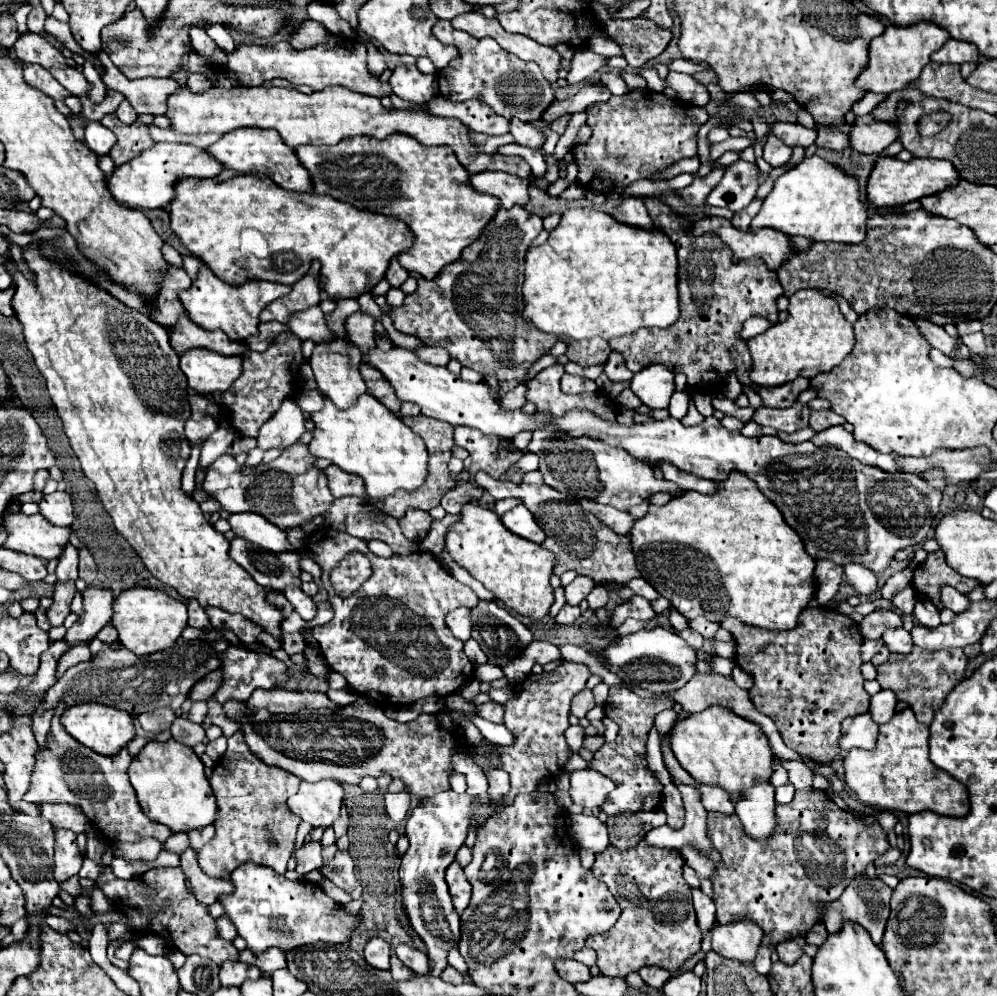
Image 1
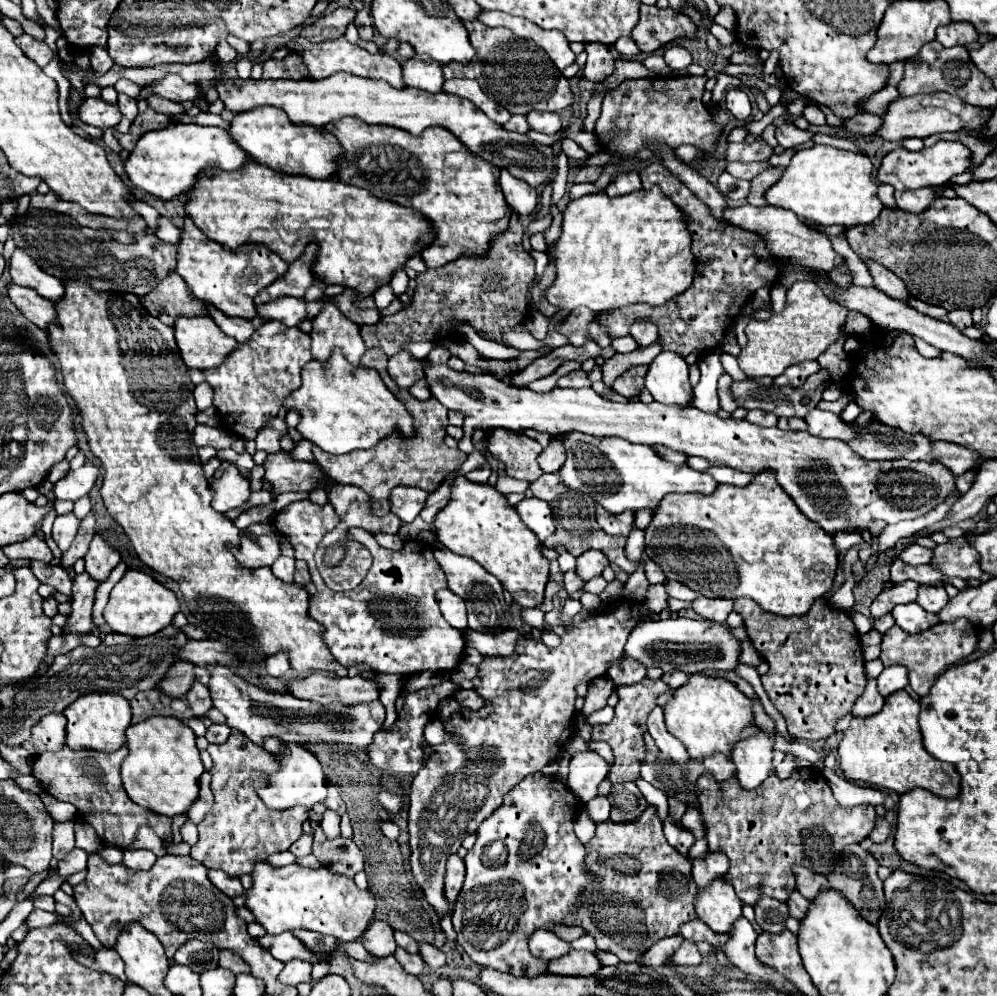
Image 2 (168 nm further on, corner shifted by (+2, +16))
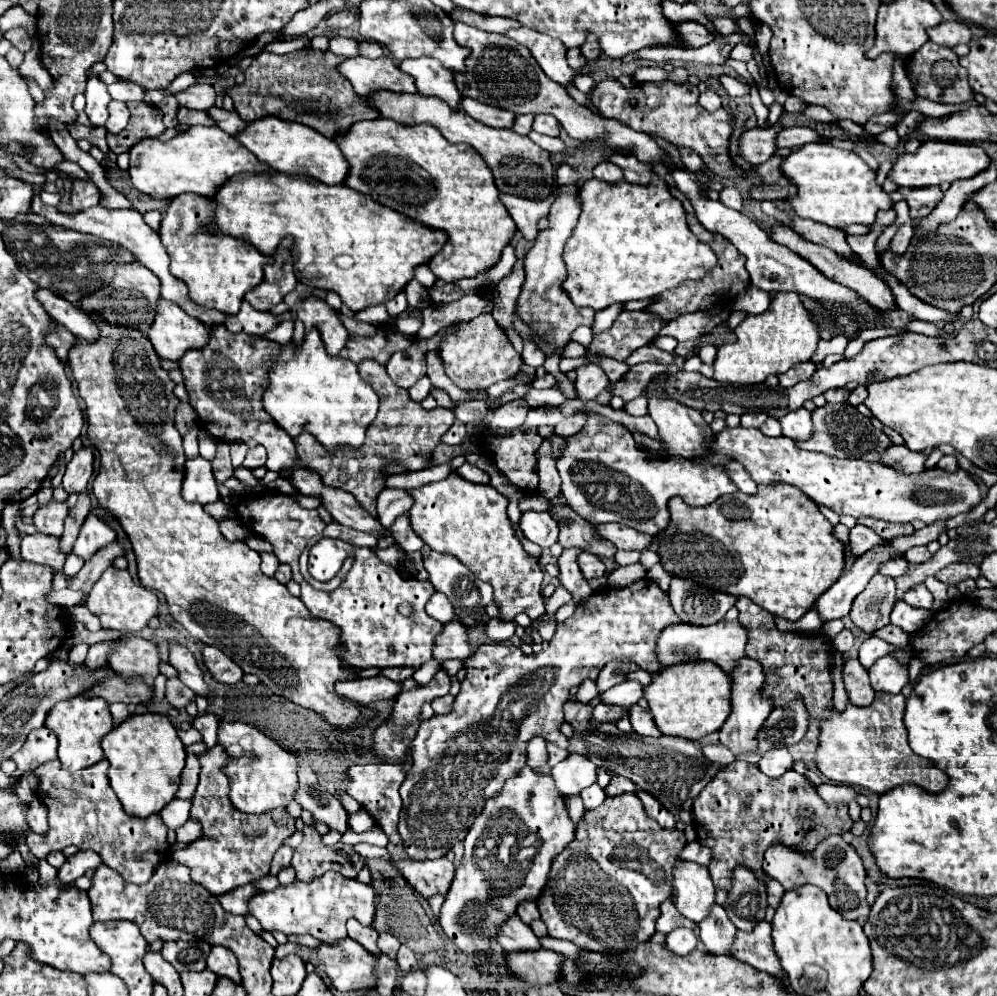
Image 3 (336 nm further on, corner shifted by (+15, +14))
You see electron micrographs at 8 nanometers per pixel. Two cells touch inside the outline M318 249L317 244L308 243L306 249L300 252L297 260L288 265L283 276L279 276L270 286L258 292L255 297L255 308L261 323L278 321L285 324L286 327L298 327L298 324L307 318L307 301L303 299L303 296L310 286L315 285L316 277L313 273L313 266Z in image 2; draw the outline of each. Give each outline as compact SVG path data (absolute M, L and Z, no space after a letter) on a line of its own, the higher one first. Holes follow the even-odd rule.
M308 243L297 260L288 265L283 276L279 276L270 286L258 292L255 305L267 304L271 300L282 297L303 299L306 290L315 285L316 277L313 273L313 266L318 249L317 244Z
M282 297L267 304L255 305L255 308L261 323L278 321L286 327L298 327L307 318L306 303L304 299Z

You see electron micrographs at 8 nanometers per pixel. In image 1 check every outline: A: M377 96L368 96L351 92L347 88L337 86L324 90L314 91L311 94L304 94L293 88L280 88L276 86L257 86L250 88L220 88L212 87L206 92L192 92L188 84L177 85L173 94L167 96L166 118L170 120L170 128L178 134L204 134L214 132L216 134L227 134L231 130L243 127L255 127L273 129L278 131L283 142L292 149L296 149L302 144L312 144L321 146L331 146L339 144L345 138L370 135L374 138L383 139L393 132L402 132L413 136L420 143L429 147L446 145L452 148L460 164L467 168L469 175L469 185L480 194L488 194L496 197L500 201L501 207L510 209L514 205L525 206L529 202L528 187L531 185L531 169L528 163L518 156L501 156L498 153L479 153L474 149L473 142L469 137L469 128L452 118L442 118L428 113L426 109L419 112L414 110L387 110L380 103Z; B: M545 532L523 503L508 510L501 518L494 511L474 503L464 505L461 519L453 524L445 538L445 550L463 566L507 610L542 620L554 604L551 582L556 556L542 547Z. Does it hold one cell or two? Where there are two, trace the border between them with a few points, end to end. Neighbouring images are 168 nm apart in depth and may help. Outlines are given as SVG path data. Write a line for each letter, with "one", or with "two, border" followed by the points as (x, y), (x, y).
A: two, border (468, 174), (484, 169), (492, 169), (508, 171), (521, 178), (529, 178)
B: two, border (501, 518), (500, 522), (513, 534), (540, 544)

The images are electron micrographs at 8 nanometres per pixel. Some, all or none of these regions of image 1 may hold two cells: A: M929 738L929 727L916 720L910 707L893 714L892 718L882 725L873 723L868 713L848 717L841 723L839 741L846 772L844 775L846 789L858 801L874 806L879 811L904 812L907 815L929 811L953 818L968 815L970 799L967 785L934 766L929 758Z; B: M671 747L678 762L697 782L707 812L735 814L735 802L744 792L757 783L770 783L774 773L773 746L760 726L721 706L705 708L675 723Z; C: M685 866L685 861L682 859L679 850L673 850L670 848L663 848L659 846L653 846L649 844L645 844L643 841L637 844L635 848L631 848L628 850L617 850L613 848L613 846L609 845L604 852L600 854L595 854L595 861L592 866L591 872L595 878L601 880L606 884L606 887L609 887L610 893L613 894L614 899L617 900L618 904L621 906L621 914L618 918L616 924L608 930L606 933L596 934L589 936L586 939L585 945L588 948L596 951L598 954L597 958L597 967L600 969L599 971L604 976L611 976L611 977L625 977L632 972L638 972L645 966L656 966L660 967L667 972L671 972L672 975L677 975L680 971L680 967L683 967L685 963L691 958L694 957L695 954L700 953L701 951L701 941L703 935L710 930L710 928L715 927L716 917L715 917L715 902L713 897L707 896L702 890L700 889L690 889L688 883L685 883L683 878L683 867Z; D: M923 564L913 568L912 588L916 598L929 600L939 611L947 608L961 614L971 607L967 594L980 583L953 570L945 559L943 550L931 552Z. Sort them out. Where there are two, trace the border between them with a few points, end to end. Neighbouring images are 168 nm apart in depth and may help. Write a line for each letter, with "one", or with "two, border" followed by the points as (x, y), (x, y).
A: two, border (879, 725), (876, 741), (871, 749), (852, 747), (843, 754)
B: two, border (698, 786), (700, 784), (716, 785), (734, 803)
C: two, border (691, 889), (690, 894), (696, 926), (703, 934)
D: two, border (966, 594), (957, 591), (950, 585), (944, 586), (940, 591), (940, 600), (944, 607)

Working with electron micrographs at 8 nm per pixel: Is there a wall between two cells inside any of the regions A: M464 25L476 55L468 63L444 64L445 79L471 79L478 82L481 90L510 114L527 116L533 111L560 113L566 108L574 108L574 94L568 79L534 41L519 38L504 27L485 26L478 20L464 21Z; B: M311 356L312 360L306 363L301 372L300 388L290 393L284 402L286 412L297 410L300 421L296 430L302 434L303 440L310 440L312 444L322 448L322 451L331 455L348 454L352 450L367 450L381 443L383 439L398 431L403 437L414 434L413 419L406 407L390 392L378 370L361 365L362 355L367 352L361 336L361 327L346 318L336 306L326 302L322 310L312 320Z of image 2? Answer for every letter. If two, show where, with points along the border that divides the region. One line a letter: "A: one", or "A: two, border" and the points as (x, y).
A: one
B: two, border (312, 359), (326, 361), (331, 350), (337, 346), (350, 362), (360, 365)

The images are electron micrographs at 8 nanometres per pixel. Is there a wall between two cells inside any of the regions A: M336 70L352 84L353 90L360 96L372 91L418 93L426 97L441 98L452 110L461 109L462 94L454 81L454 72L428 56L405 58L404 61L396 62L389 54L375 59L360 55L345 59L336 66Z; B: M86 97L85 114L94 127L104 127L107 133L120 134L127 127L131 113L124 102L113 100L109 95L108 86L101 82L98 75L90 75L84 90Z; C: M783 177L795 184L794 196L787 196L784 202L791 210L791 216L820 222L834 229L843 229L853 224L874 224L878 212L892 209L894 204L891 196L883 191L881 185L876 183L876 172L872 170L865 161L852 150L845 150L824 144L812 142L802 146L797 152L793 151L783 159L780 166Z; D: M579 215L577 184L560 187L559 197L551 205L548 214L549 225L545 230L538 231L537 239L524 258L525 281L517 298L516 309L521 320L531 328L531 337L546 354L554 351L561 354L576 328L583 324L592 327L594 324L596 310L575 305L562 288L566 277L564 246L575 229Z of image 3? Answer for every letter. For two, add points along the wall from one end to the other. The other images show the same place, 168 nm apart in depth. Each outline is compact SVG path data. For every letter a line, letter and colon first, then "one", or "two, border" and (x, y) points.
A: two, border (397, 62), (397, 66), (413, 78), (417, 92)
B: two, border (112, 99), (107, 104), (108, 117), (104, 126)
C: one
D: one

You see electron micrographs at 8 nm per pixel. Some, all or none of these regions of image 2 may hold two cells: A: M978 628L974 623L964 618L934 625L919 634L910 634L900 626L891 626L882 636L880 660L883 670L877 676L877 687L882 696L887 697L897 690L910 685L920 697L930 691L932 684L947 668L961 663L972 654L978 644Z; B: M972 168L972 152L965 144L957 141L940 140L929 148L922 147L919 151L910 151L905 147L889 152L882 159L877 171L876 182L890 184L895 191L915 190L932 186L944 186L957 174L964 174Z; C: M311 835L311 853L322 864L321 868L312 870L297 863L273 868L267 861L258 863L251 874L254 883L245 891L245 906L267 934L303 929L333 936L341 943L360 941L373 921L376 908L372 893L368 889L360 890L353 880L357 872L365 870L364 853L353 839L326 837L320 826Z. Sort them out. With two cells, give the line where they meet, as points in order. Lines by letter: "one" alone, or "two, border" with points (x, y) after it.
A: two, border (883, 667), (891, 664), (901, 664), (906, 669), (909, 684)
B: one
C: two, border (322, 866), (325, 865), (343, 875), (348, 875), (352, 879)

